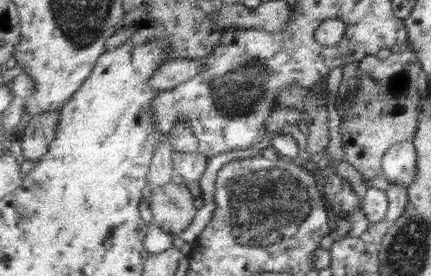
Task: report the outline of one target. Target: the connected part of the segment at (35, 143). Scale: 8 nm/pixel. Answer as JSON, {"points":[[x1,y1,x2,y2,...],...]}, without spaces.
{"points":[[43,112,26,119,21,129,24,158,37,163,49,151,57,135,59,119,59,112]]}

